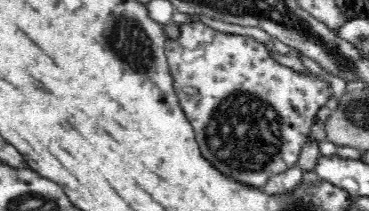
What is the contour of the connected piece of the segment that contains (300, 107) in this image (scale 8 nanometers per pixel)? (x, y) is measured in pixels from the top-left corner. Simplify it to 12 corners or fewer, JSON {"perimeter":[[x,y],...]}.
{"perimeter":[[181,21],[173,96],[209,164],[261,189],[297,168],[331,82]]}

